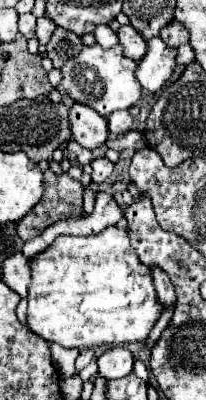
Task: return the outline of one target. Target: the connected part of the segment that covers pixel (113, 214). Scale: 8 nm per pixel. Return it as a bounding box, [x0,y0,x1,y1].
[53,192,123,236]

